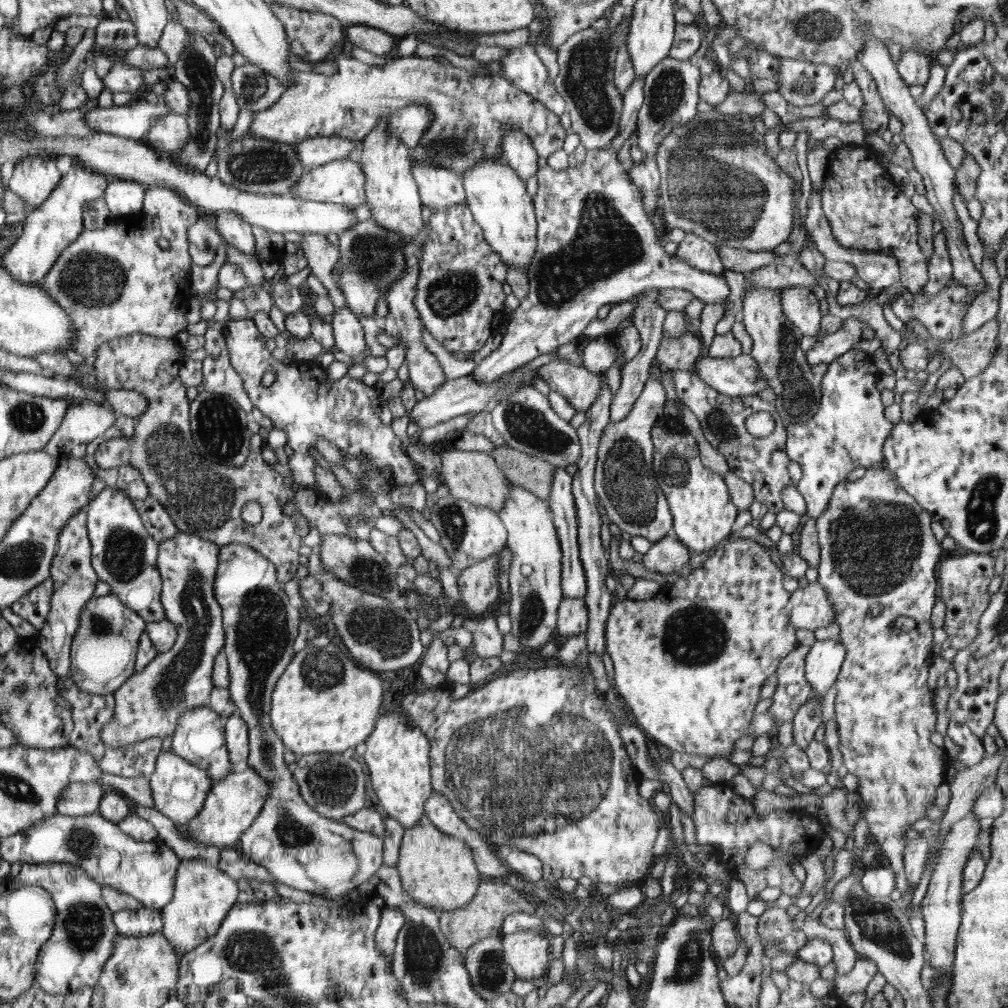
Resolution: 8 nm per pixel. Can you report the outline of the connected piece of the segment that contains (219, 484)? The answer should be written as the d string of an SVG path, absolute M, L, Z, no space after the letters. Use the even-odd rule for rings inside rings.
M140 333L112 339L100 345L94 363L100 387L138 391L148 399L149 405L144 415L134 419L136 425L133 437L111 438L100 444L95 453L95 461L105 469L128 465L140 470L149 486L150 496L157 498L164 506L180 531L208 539L220 548L235 543L251 546L276 563L280 582L290 582L298 570L302 538L308 534L308 521L304 515L286 514L285 504L293 500L294 490L284 486L283 476L262 459L266 440L257 431L251 436L249 455L242 466L228 467L211 463L203 457L195 445L194 436L190 436L188 406L191 406L191 402L186 398L186 388L182 386L182 379L179 377L179 370L184 363L183 352L183 347L174 338L158 338ZM248 501L258 501L262 507L263 515L258 524L248 524L240 516L242 506Z

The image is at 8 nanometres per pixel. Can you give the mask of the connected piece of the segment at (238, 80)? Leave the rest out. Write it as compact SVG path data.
M253 64L234 67L231 74L232 88L239 110L266 110L286 90L285 84Z

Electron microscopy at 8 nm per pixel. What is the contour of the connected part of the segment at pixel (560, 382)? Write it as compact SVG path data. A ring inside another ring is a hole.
M552 362L536 369L540 378L570 402L576 413L588 411L601 393L601 378L596 371L567 363Z

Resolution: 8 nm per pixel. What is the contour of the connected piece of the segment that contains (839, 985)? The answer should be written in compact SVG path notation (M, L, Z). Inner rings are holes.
M859 957L854 968L848 974L835 977L835 994L843 1002L850 994L854 994L854 992L865 992L866 987L878 971L876 963L869 958Z

